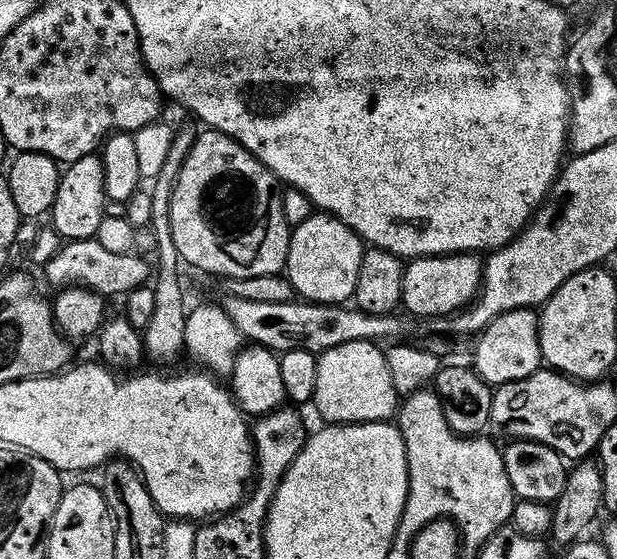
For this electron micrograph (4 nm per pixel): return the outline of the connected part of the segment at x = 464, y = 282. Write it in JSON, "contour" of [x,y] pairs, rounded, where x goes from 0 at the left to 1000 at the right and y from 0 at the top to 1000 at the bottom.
{"contour":[[[744,453],[739,456],[682,456],[677,463],[666,463],[652,479],[652,538],[650,547],[660,549],[671,564],[686,564],[692,574],[705,567],[734,564],[749,555],[775,524],[781,512],[783,465],[768,453]]]}

